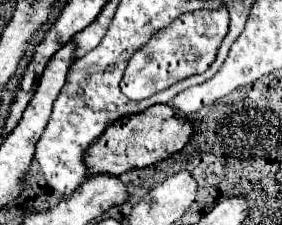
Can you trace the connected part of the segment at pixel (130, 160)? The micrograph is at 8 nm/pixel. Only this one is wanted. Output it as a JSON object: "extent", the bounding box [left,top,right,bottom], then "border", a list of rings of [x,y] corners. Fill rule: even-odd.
{"extent":[87,105,195,175],"border":[[[153,105],[151,109],[145,109],[143,113],[123,117],[115,121],[115,125],[109,125],[99,137],[99,141],[87,149],[87,167],[89,175],[95,173],[109,173],[109,175],[121,175],[133,167],[147,167],[153,163],[159,163],[175,153],[179,153],[193,137],[195,125],[187,119],[181,119],[173,113],[171,105]]]}

